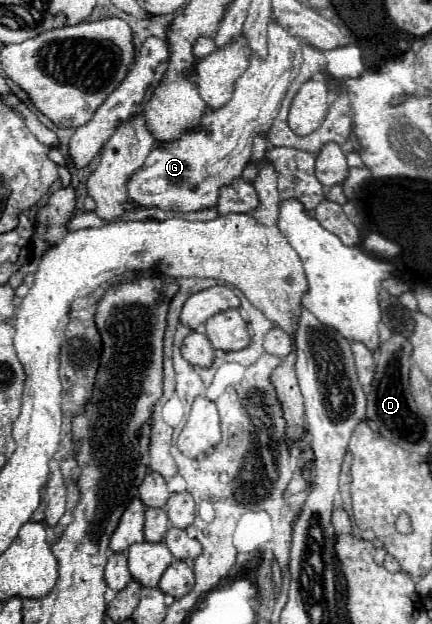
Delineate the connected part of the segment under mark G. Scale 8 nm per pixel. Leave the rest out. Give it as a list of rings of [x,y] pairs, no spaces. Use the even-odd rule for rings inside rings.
[[[277,21],[269,23],[269,55],[267,59],[251,57],[247,71],[237,79],[233,97],[217,111],[207,111],[201,127],[183,131],[175,141],[161,143],[147,157],[145,165],[133,173],[127,183],[129,197],[139,207],[199,211],[217,205],[221,185],[229,185],[241,177],[251,161],[253,137],[265,135],[279,113],[287,87],[297,77],[301,65],[301,41],[289,35]]]

